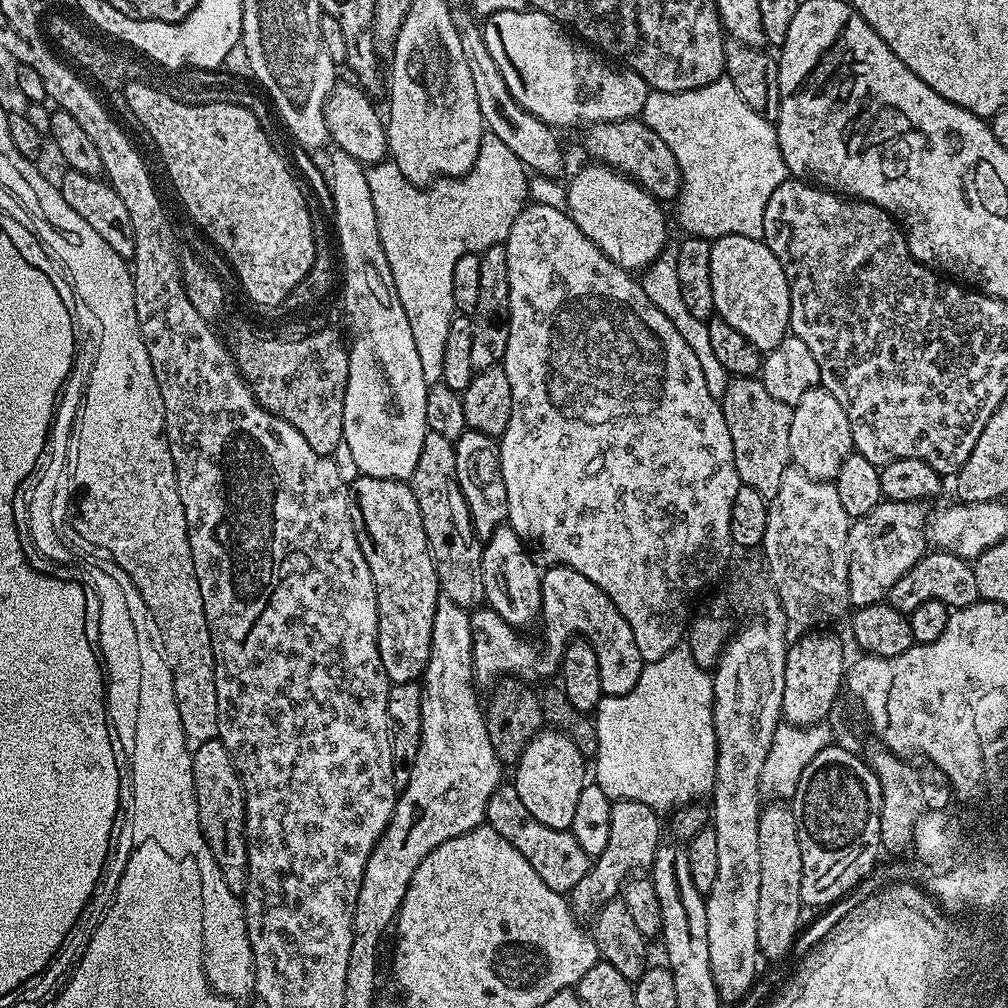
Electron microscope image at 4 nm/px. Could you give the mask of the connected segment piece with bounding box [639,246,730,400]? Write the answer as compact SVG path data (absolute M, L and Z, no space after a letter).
M666 246L660 257L643 269L639 282L646 298L650 298L650 302L654 302L654 306L658 306L658 310L662 310L662 314L666 314L666 318L670 318L670 322L674 322L674 330L678 330L678 334L682 334L686 346L690 346L690 351L698 357L698 366L702 366L702 376L709 388L710 396L719 400L723 399L730 377L722 364L718 362L718 358L714 357L707 323L694 318L694 314L690 314L690 309L682 298L682 290L678 283L678 247Z

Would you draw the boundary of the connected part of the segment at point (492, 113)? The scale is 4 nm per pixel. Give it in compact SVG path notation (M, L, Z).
M467 3L452 4L452 25L454 30L458 30L460 49L466 58L466 70L470 74L470 79L474 81L476 111L482 114L485 129L502 138L502 142L506 142L506 146L510 146L510 150L518 154L525 169L533 173L536 171L540 176L558 175L564 168L564 152L556 141L557 133L534 114L518 106L518 102L502 79L502 73L498 71L498 64L494 62L494 58L490 58L490 50L486 50L481 25Z

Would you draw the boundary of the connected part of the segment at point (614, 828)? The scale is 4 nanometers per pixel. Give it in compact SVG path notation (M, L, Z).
M617 800L613 803L610 810L610 838L606 838L606 850L602 850L602 854L591 861L582 882L578 882L578 886L574 886L570 893L570 908L577 917L595 917L596 912L602 910L608 900L617 899L618 893L633 874L651 869L654 854L662 843L660 820L658 813L642 802Z

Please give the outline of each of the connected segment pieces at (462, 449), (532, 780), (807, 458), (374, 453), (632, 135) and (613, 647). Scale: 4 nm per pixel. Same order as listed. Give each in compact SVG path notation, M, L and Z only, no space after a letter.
M466 430L454 443L458 486L462 490L468 513L472 519L472 529L481 541L485 542L508 518L506 482L502 478L502 466L500 465L500 446L493 437L471 430Z
M541 730L522 750L519 760L514 765L516 777L514 783L522 806L542 822L542 826L571 829L574 822L574 810L578 806L578 794L582 794L586 757L566 738L566 734L555 730Z
M823 386L806 390L806 394L802 394L800 401L794 405L790 418L792 464L810 478L832 482L838 470L842 470L842 462L846 462L853 451L850 418L846 418L846 410L838 406L838 398L834 398L834 394L827 392Z
M336 154L326 164L326 175L332 195L336 236L340 239L340 256L344 259L342 309L346 317L346 327L352 331L344 399L343 447L348 448L348 456L359 475L408 482L414 474L414 466L418 466L418 454L422 454L422 442L429 432L426 422L426 394L430 386L426 378L422 378L422 365L418 359L418 350L414 347L410 321L406 319L406 310L402 310L402 302L398 302L394 274L390 274L386 250L382 250L382 238L378 234L378 218L374 218L374 201L370 199L370 184L365 165L349 156Z
M640 118L609 124L590 124L585 132L588 133L584 136L584 148L592 155L589 157L593 161L623 172L629 180L636 181L641 188L651 192L661 202L675 201L680 195L683 178L673 151Z
M552 566L547 571L541 575L540 616L548 627L549 634L556 640L561 639L560 641L573 634L587 640L594 654L598 654L598 670L602 674L604 695L626 694L638 682L646 663L638 654L630 622L622 618L618 606L610 602L610 598L601 588L594 586L590 578L578 574L578 570Z

